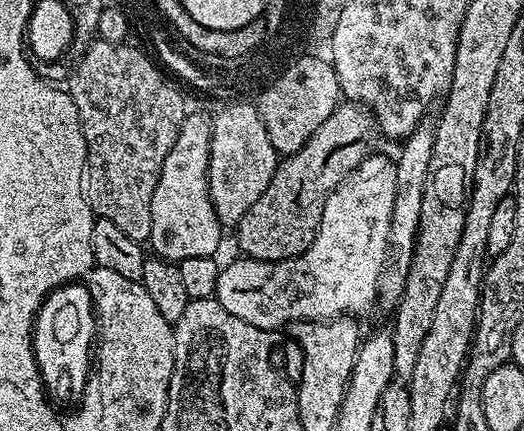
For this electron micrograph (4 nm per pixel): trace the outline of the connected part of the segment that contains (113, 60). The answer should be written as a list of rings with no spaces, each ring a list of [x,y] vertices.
[[[95,39],[85,46],[82,58],[70,77],[68,92],[72,103],[76,103],[76,111],[80,115],[80,123],[86,140],[86,167],[84,170],[84,192],[95,218],[103,217],[108,223],[116,223],[128,239],[139,243],[149,242],[150,232],[154,229],[152,219],[152,195],[156,191],[156,183],[160,179],[160,171],[164,167],[164,159],[168,151],[172,151],[172,143],[176,143],[176,135],[180,135],[180,127],[188,112],[186,101],[171,78],[155,73],[147,60],[139,57],[130,49],[120,49],[116,43],[108,43]]]

